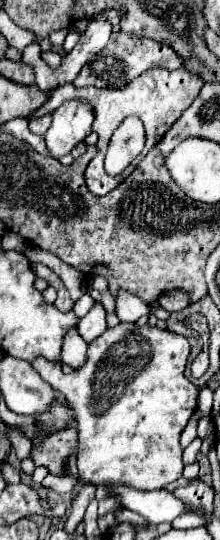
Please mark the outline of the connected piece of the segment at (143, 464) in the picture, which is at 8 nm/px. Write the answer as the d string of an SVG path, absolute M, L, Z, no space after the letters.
M122 322L114 328L108 328L100 338L96 338L96 342L90 342L88 346L88 356L86 356L86 362L82 368L76 368L74 372L70 374L62 374L62 368L60 366L52 366L52 362L48 362L46 358L38 358L36 362L32 362L32 366L36 368L36 372L58 392L64 396L68 408L74 412L74 422L76 422L76 428L78 428L78 472L80 476L84 478L84 482L90 482L94 486L98 484L108 484L108 482L118 482L118 484L126 484L126 486L134 486L138 490L154 490L154 488L162 488L174 480L178 480L182 476L182 448L180 448L180 434L182 430L186 428L190 416L194 414L196 410L196 402L198 402L198 388L186 380L184 376L184 368L186 368L186 362L188 362L188 354L190 354L190 344L184 336L178 336L174 332L168 332L168 330L160 330L156 326L150 326L150 324L144 324L144 326L136 326L136 324L128 324L128 322Z

